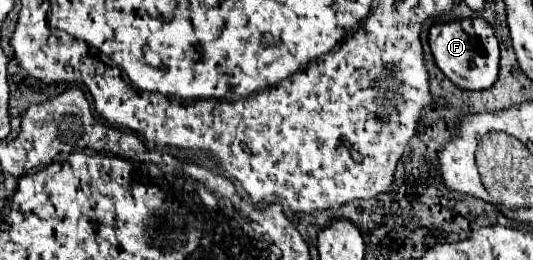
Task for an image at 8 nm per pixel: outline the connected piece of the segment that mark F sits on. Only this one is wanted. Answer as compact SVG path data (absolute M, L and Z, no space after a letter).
M481 17L461 19L453 23L433 25L429 31L429 47L439 69L465 91L483 91L495 85L499 71L499 43L491 25Z

